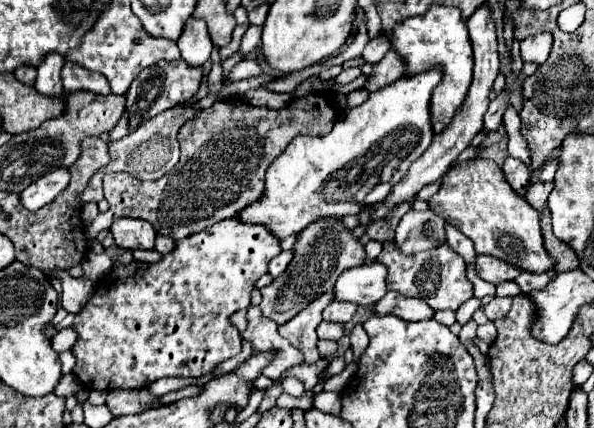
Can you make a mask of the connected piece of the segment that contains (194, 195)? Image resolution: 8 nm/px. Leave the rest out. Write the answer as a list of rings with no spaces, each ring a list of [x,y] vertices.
[[[315,95],[293,99],[283,109],[253,107],[233,97],[219,99],[209,109],[199,111],[197,117],[193,117],[191,121],[185,121],[183,127],[179,129],[177,139],[181,145],[181,159],[177,161],[173,171],[169,171],[157,181],[135,181],[135,177],[127,173],[111,173],[103,177],[105,179],[103,189],[105,189],[105,199],[109,201],[109,211],[99,215],[87,227],[87,237],[95,239],[101,231],[109,229],[117,217],[137,217],[149,221],[157,233],[163,233],[177,241],[205,227],[211,227],[221,219],[233,217],[239,211],[243,211],[247,205],[261,199],[261,193],[265,193],[265,173],[269,165],[283,153],[283,149],[291,143],[293,137],[327,135],[333,129],[337,117],[339,113],[327,97],[315,97]]]

